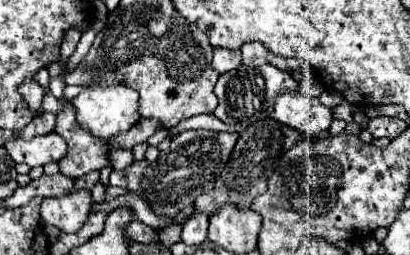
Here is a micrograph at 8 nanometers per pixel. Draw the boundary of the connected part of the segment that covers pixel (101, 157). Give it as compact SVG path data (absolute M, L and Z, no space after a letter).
M66 104L66 108L58 112L56 132L68 144L66 158L58 162L60 172L64 176L80 178L90 174L92 170L102 170L106 166L112 166L108 156L108 144L104 140L94 138L88 130L82 130L82 126L78 126L72 104Z

